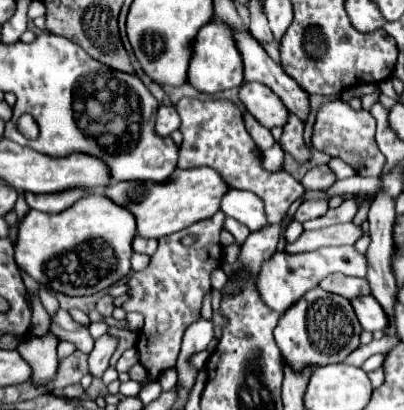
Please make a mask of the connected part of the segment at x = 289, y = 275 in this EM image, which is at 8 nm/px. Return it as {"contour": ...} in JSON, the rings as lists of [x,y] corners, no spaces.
{"contour":[[[323,246],[319,250],[311,252],[299,252],[299,254],[287,254],[287,252],[275,252],[271,260],[263,262],[261,272],[257,276],[257,288],[263,296],[263,302],[267,302],[269,308],[283,314],[293,302],[297,302],[305,292],[315,288],[321,278],[329,274],[343,274],[343,276],[367,276],[367,258],[365,254],[359,254],[353,246]]]}

